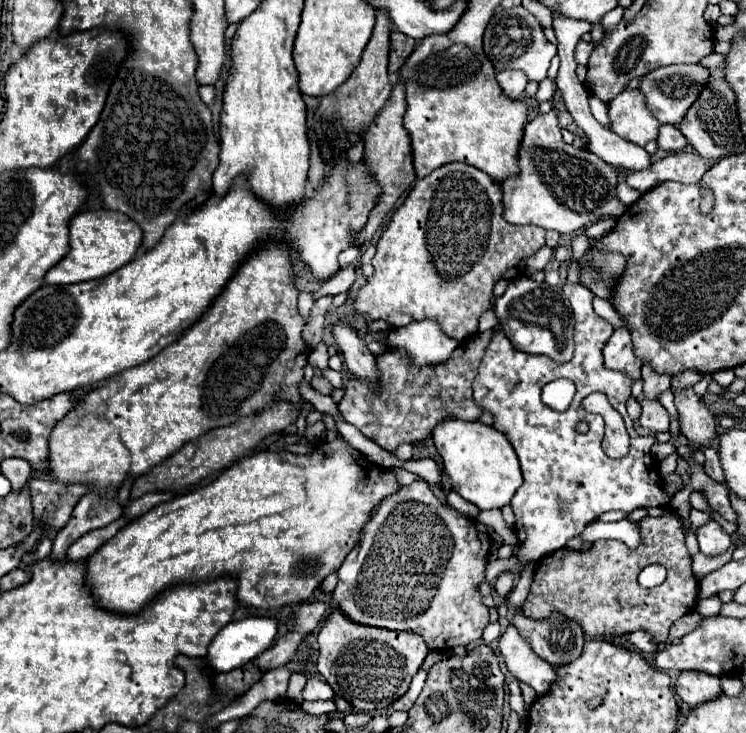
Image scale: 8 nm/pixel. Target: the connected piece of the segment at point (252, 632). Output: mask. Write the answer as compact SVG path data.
M244 618L238 622L230 622L210 642L206 662L208 662L208 666L212 664L212 670L216 670L216 672L230 672L230 670L250 662L252 658L260 656L264 650L268 650L272 646L276 632L278 632L278 622L274 618Z

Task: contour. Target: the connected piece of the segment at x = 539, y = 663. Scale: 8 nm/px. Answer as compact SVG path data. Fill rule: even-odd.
M508 626L498 640L498 650L506 662L506 668L520 682L530 684L538 696L546 694L556 680L554 666L534 654L530 644L520 636L516 626Z

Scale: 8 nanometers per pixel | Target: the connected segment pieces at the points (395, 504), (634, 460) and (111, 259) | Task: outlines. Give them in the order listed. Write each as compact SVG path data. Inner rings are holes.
M418 480L410 486L402 486L374 510L374 516L362 530L360 544L338 568L338 584L332 592L332 600L348 620L364 626L420 634L430 650L466 646L480 640L482 630L490 622L488 608L482 604L482 594L478 592L490 548L492 542L488 534L478 532L472 526L472 520L454 512L450 506L444 506L428 484Z
M566 284L564 294L574 312L576 352L570 362L554 364L546 360L546 356L518 352L504 332L496 330L474 380L474 402L494 416L492 426L510 440L522 466L524 484L510 502L516 516L514 532L520 540L516 556L522 562L538 562L564 548L570 538L578 536L584 526L608 510L632 512L636 508L670 504L670 496L660 486L660 474L650 454L650 446L656 440L654 436L636 434L634 422L626 412L626 400L630 398L634 380L624 372L606 370L602 362L602 348L614 328L594 312L594 296L588 288L582 284ZM558 378L568 378L576 384L576 396L566 412L556 412L540 400L542 386ZM592 392L604 392L612 408L624 418L632 444L630 454L620 460L608 458L600 446L604 438L604 418L582 408L582 400ZM580 420L590 424L586 434L574 430Z
M88 210L74 216L70 222L70 252L48 270L44 282L48 284L76 284L96 280L112 274L126 262L130 262L142 244L142 228L126 214L114 210Z

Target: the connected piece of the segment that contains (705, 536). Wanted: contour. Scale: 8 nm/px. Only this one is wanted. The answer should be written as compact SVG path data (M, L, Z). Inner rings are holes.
M710 520L708 524L696 528L696 538L700 542L700 552L706 556L722 554L730 548L730 536L722 530L722 526L716 520Z

